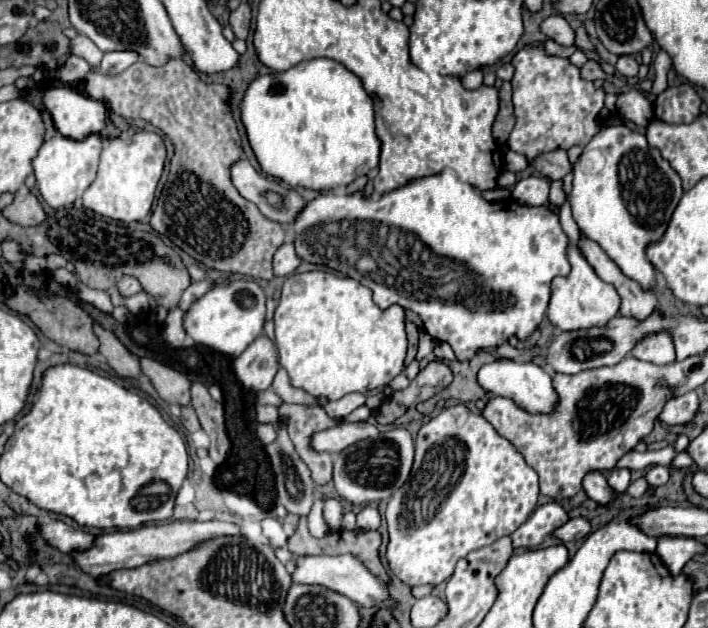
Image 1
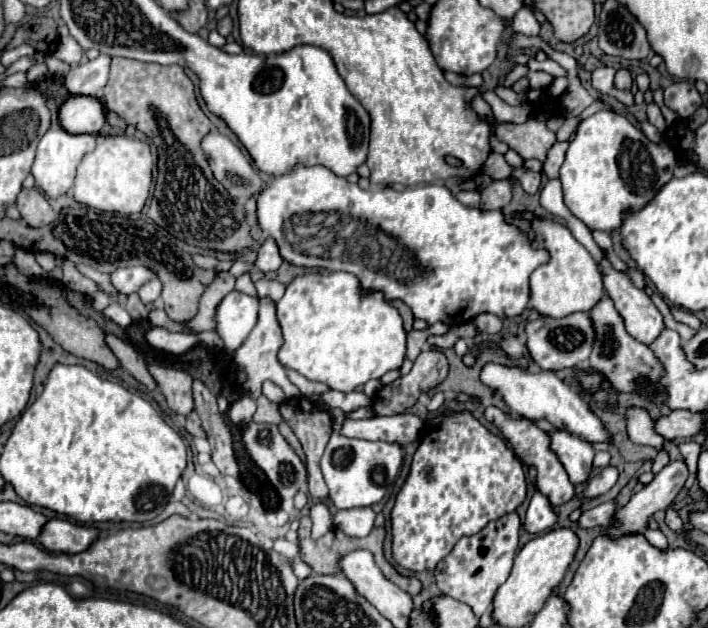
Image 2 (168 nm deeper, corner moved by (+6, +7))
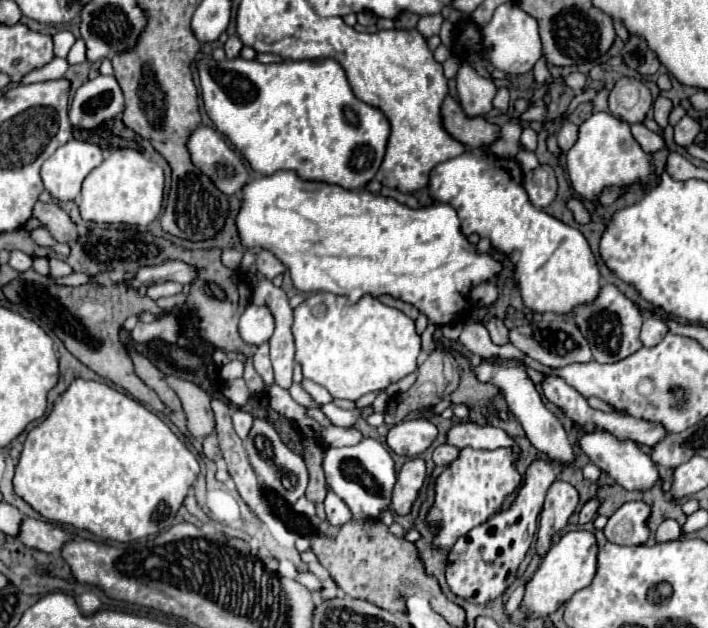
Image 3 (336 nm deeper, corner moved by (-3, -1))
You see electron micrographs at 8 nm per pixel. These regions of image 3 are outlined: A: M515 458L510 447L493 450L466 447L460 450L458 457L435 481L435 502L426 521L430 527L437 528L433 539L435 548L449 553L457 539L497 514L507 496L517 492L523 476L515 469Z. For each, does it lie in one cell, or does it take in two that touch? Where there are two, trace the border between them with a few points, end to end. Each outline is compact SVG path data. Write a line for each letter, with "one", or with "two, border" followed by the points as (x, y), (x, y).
A: one

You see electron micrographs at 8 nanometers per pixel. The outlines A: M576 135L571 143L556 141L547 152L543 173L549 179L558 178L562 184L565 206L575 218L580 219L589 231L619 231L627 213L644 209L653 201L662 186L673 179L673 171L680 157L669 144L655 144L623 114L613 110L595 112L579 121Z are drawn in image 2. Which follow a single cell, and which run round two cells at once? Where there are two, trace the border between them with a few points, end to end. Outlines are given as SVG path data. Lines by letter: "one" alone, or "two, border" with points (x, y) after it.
A: two, border (569, 143), (564, 160), (558, 177)

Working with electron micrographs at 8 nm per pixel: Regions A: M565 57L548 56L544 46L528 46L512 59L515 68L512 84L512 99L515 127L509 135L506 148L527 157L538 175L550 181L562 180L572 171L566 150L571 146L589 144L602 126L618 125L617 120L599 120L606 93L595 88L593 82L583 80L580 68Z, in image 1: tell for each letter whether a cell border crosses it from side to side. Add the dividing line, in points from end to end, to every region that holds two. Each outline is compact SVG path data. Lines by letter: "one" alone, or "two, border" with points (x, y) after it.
A: two, border (565, 150), (557, 147), (548, 151), (538, 152), (531, 161)

